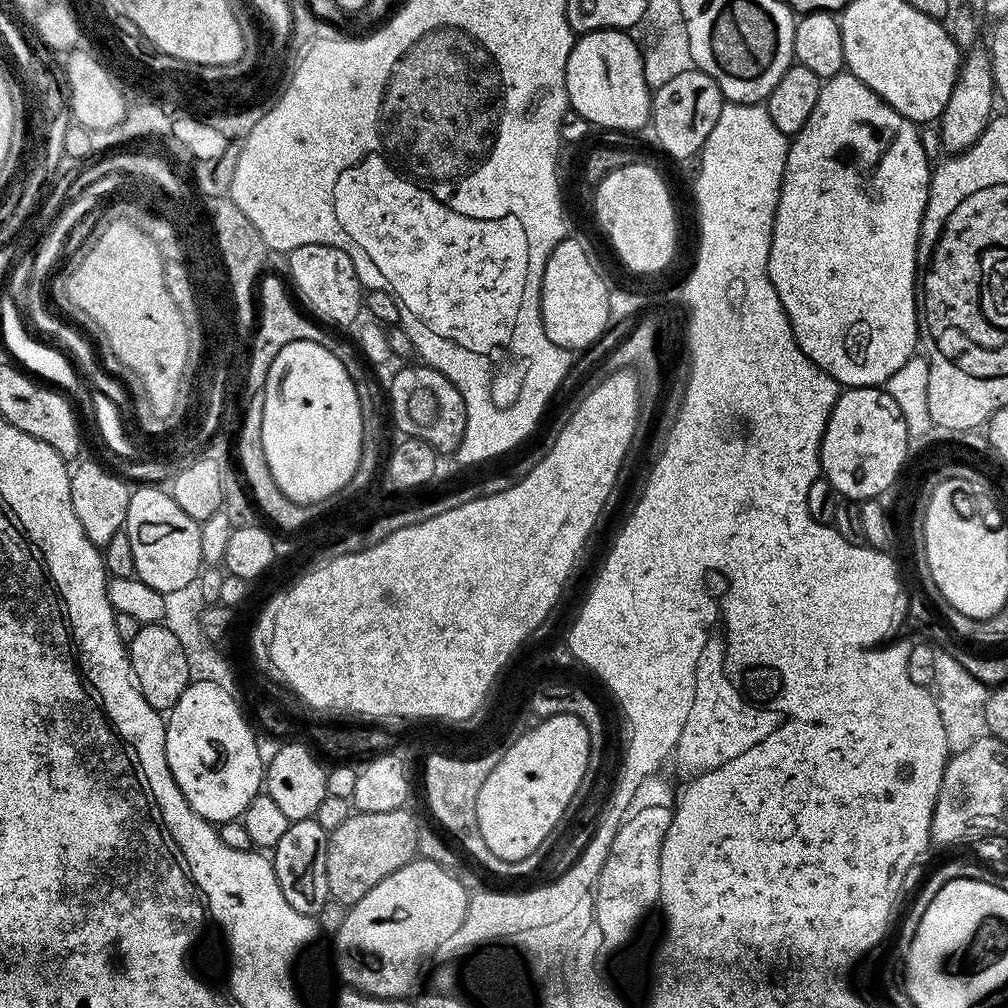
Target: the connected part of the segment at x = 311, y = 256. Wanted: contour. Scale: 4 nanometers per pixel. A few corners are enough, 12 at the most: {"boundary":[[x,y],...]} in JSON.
{"boundary":[[346,250],[287,253],[295,295],[317,321],[348,328],[362,285]]}

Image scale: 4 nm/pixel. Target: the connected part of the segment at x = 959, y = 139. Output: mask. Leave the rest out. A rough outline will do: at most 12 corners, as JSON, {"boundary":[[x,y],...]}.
{"boundary":[[963,57],[938,121],[945,153],[978,142],[998,93],[992,58]]}

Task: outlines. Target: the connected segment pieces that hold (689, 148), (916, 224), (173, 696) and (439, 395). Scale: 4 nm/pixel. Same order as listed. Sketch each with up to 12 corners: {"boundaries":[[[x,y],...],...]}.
{"boundaries":[[[695,66],[652,92],[650,129],[676,162],[699,152],[725,103]],[[845,70],[791,137],[768,273],[841,386],[918,348],[928,152]],[[141,624],[126,646],[142,698],[161,714],[193,679],[180,633]],[[423,362],[388,388],[396,428],[454,454],[466,402]]]}

